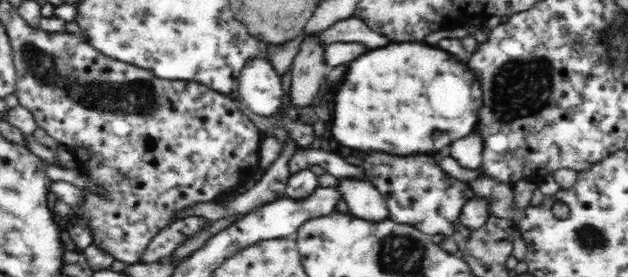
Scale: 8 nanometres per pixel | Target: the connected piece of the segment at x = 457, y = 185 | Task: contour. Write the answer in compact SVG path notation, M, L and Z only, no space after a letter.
M365 154L363 168L365 178L386 198L390 219L399 224L414 226L423 234L455 234L461 226L463 205L473 196L469 184L449 176L440 165L443 156L415 154L415 156L391 156L391 154Z

